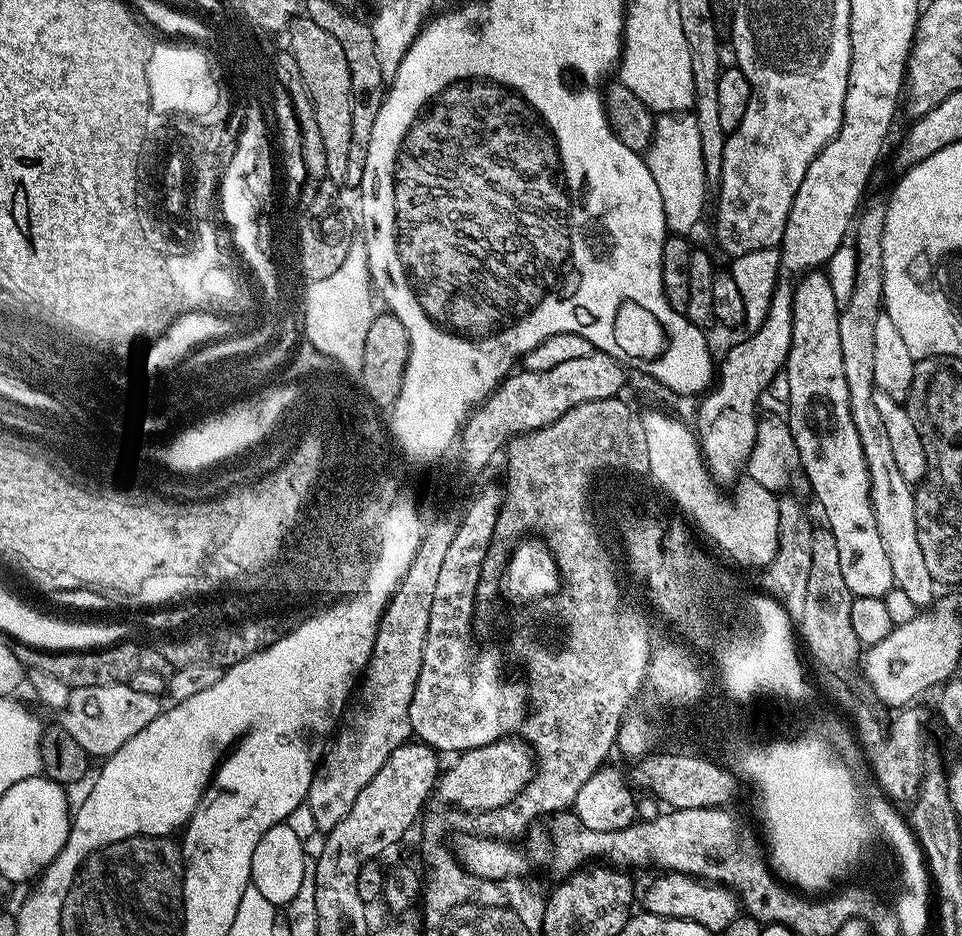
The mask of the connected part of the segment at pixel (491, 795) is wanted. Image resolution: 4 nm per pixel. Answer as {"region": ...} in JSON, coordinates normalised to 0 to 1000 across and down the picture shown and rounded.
{"region":[[[521,788],[512,795],[490,799],[488,803],[477,804],[471,812],[474,813],[463,825],[460,822],[456,830],[455,848],[457,846],[462,855],[475,855],[475,860],[496,870],[526,862],[555,826],[554,804],[538,788]]]}

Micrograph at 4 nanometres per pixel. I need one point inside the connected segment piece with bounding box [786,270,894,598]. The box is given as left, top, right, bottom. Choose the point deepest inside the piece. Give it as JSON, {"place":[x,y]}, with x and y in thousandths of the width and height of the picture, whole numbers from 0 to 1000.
{"place":[850,444]}

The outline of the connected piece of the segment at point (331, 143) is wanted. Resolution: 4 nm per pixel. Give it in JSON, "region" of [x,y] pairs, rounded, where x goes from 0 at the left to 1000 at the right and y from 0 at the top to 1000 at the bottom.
{"region":[[[319,16],[305,20],[297,31],[298,50],[304,64],[310,66],[310,79],[314,79],[314,88],[324,106],[326,127],[331,130],[331,139],[335,142],[335,153],[339,160],[340,191],[350,194],[358,192],[360,182],[364,177],[364,152],[366,151],[366,97],[364,96],[364,71],[360,66],[360,58],[356,53],[356,45],[347,41],[347,36],[339,36],[331,24],[320,20]]]}

